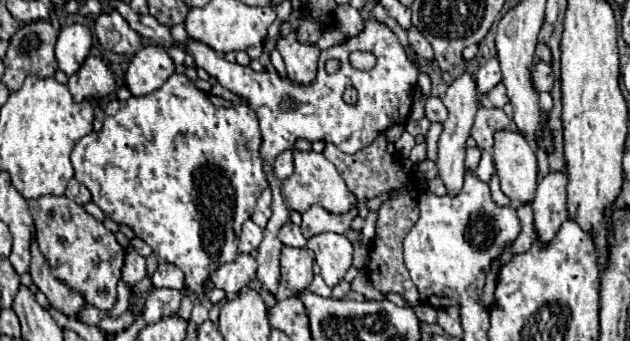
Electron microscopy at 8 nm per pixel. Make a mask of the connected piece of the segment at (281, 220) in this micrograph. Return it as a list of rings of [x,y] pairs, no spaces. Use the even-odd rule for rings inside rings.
[[[376,18],[364,20],[362,32],[348,38],[348,42],[330,46],[320,52],[318,74],[312,84],[292,84],[292,80],[288,80],[286,76],[282,78],[278,72],[254,72],[250,66],[228,62],[222,54],[216,54],[210,46],[198,40],[188,40],[186,50],[194,56],[196,66],[204,68],[212,78],[216,78],[224,88],[228,88],[236,96],[246,98],[246,102],[250,104],[250,108],[256,112],[260,120],[260,132],[262,132],[260,154],[264,160],[264,172],[266,172],[274,202],[272,202],[272,218],[264,228],[264,240],[256,256],[256,262],[258,262],[256,278],[260,280],[264,290],[276,296],[278,280],[280,280],[280,250],[282,250],[282,242],[276,238],[276,234],[290,218],[290,210],[280,194],[282,182],[274,176],[274,168],[272,168],[276,156],[284,150],[292,150],[298,138],[304,138],[308,142],[316,142],[316,140],[332,142],[344,154],[356,154],[358,150],[366,148],[368,144],[372,144],[372,140],[376,140],[378,134],[382,134],[390,126],[406,122],[414,102],[418,70],[408,60],[396,34]],[[352,50],[372,52],[378,60],[376,66],[368,72],[352,68],[352,64],[348,62],[348,54]],[[328,58],[338,58],[342,62],[342,68],[336,74],[324,72],[324,64]],[[346,86],[354,86],[358,90],[356,104],[346,104],[342,100],[342,92]],[[406,106],[408,106],[408,116],[406,116]]]

